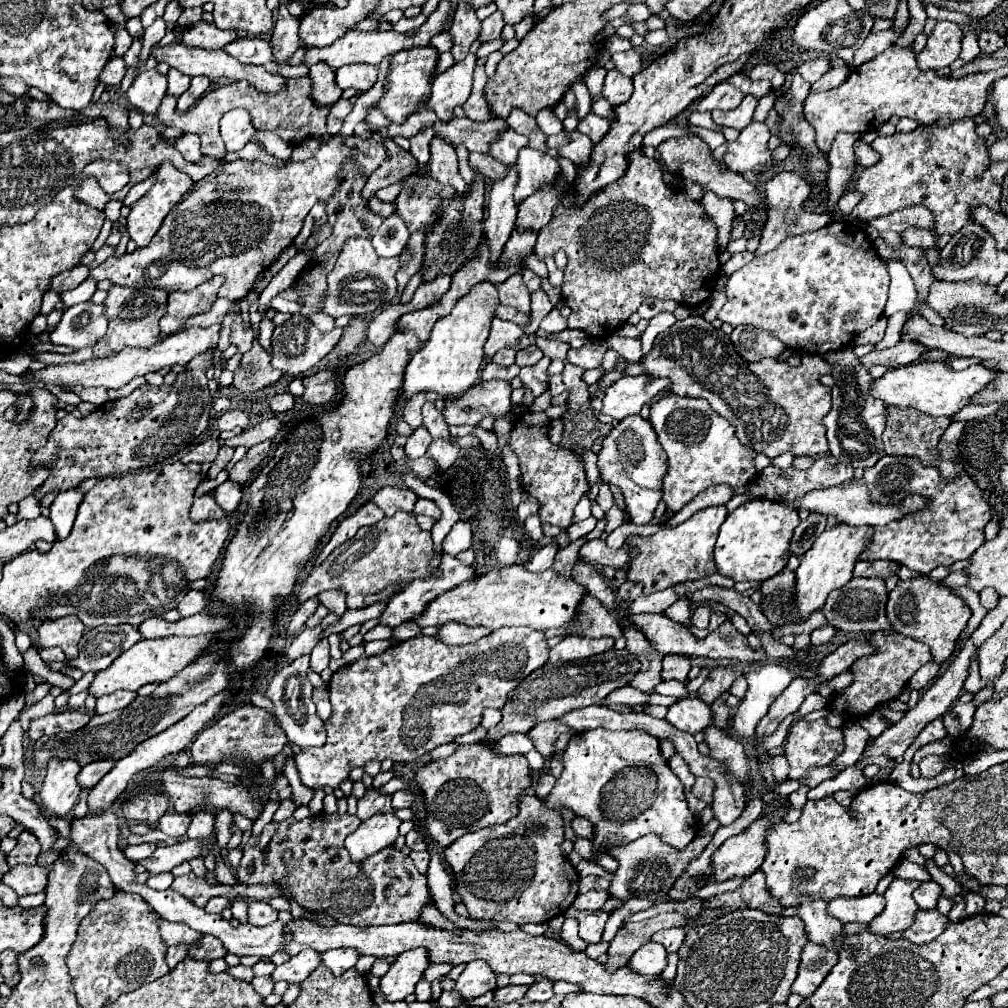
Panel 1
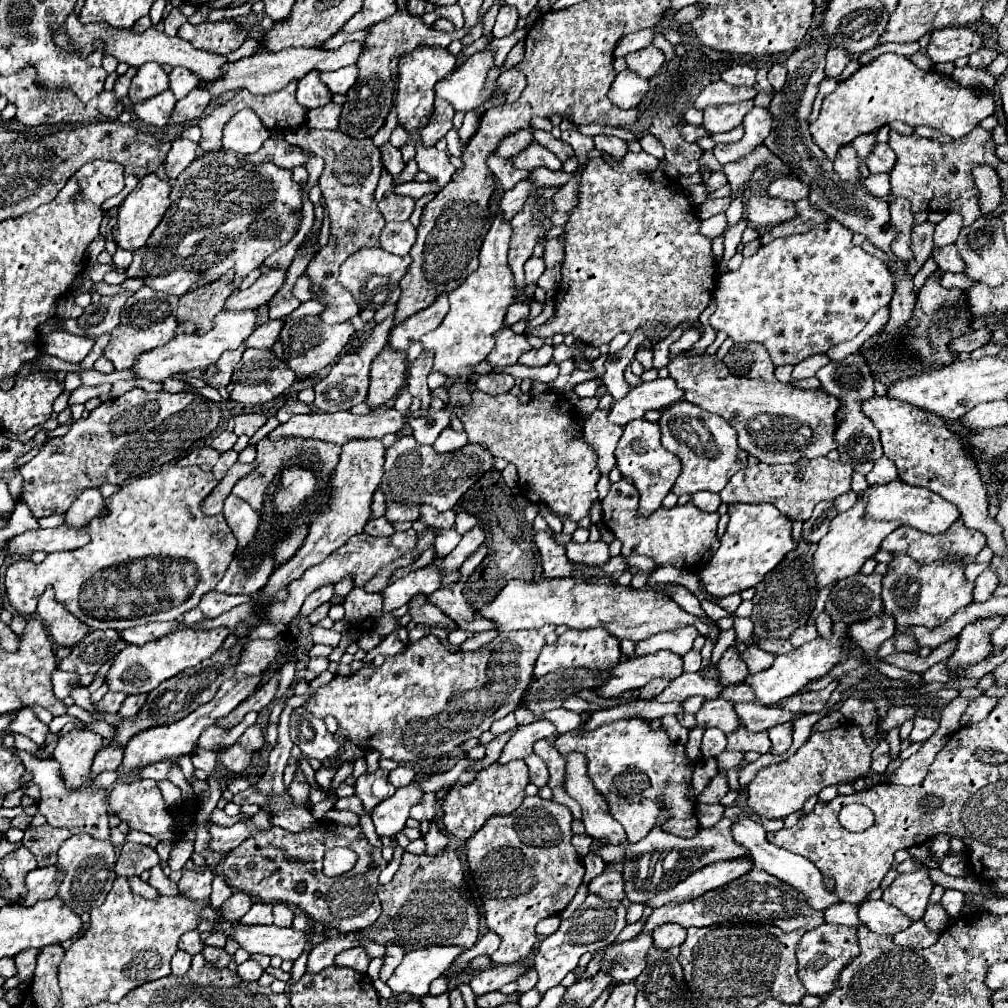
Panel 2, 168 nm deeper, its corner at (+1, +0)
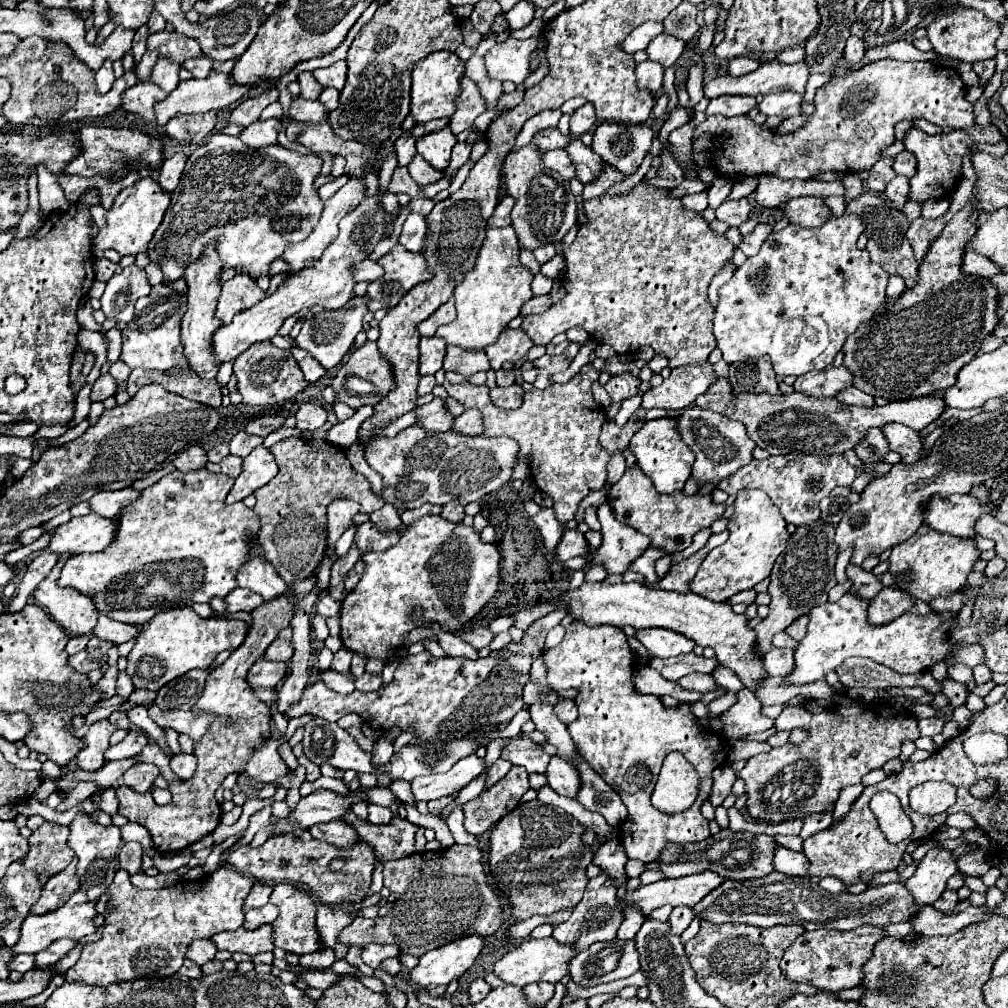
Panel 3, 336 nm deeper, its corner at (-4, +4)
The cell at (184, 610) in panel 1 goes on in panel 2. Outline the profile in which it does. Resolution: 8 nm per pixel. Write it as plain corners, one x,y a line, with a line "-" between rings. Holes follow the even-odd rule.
209,592
209,596
203,596
203,600
199,602
199,608
207,618
217,618
223,612
229,612
231,608
235,608
247,600
251,600
251,598
249,596
231,596
231,594

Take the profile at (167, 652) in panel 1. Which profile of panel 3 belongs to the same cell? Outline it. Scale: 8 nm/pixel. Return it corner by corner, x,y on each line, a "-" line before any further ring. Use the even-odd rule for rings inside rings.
174,608
156,614
136,638
132,652
128,654
128,676
136,688
160,690
166,682
194,670
210,668
214,658
222,650
234,650
242,644
248,632
248,624
242,620
200,618
192,608

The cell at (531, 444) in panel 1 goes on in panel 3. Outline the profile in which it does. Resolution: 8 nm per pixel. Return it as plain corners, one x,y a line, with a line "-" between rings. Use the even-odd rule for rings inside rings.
592,368
588,374
576,374
570,382
566,384
554,384
546,390
532,390
524,394
522,406
516,410
504,410
504,408
496,408
488,396
488,386
474,386
470,382
462,382
462,384
450,384
444,382
442,386
446,388
448,396
458,400
466,410
468,408
476,408
482,412
482,420
484,420
484,432
482,436
508,436
512,440
518,442
520,452
518,458
526,458
530,464
530,474
536,482
536,488
548,496
552,496
554,500
554,512
558,522
568,522
574,518
574,512
578,510
578,504
594,490
604,488
606,484
606,476
608,476
608,462
610,462
610,454
600,446
598,436
600,436
600,428
602,422
606,420
604,408
600,408
590,392
590,384
598,380
598,370

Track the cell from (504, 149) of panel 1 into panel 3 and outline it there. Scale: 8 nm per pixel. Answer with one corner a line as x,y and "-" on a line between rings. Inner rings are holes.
558,148
558,150
552,150
552,152
544,152
542,154
542,164
548,170
558,172
564,180
574,178
574,166
572,166
572,162
570,162
570,158
568,158
564,148

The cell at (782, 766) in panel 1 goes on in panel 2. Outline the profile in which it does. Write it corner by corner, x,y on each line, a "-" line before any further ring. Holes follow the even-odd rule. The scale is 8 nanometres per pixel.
781,724
781,726
775,726
769,730
769,738
773,742
773,748
771,752
777,756
777,754
783,754
789,750
791,746
791,732
789,732
789,724

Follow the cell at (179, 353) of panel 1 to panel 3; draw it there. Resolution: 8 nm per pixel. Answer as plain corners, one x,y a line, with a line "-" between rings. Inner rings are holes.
366,200
354,212
344,216
338,226
340,226
338,238
324,250
324,254
320,256
320,260
314,266
304,268
300,274
292,276
284,286
280,286
274,294
266,296
252,308
238,312
230,324
218,328
218,332
212,338
212,352
214,352
216,360
234,362
236,356
240,356
240,352
244,352
248,346
276,336
282,322
300,310
308,310
314,304
320,304
328,310
336,310
348,302
348,298
352,296
352,288
356,284
352,280
352,274
348,268
354,262
364,260
374,250
380,236
384,234
382,210
376,200

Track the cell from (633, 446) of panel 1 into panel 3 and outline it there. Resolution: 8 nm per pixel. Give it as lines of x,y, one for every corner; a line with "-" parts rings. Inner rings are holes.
660,418
660,420
644,422
644,426
632,436
628,448
636,456
636,466
640,466
640,470
646,472
646,476
652,480
654,488
660,494
672,494
672,492
682,490
684,482
690,478
694,452
680,440
674,418

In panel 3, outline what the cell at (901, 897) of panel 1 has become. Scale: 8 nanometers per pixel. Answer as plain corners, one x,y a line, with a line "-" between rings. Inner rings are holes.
936,848
926,852
920,860
912,878
904,882
910,896
918,906
934,904
938,896
946,888
946,880
956,872
956,862
952,860
950,852
944,848

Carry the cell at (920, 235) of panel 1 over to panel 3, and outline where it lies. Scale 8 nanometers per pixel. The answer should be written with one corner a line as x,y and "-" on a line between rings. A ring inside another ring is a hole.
970,248
964,250
962,256
962,272
968,276
982,276
982,278
990,278
1000,274
1000,268
996,268
988,258
972,252

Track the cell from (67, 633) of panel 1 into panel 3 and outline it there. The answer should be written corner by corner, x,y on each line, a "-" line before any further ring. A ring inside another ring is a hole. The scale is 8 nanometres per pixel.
60,554
58,564
52,568
52,572
36,586
34,598
40,606
44,606
50,616
70,634
70,636
88,636
92,634
92,628
96,626
98,612
88,596
82,596
78,590
72,588
60,588
56,584
60,576
60,566
64,564
64,558
70,554

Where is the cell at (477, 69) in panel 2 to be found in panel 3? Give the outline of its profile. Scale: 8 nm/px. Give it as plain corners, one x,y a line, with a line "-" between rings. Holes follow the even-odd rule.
532,36
528,40
508,38
506,42
496,44
484,54
484,64
488,76
494,80
512,80
514,84
524,82
530,76
530,54
538,48
538,38

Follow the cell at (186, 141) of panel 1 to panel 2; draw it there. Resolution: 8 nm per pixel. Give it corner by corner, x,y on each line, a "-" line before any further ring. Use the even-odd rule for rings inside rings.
179,138
171,144
171,150
165,158
165,170
169,178
177,178
193,160
197,158
197,144
185,138

